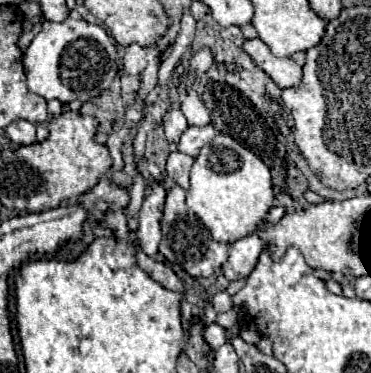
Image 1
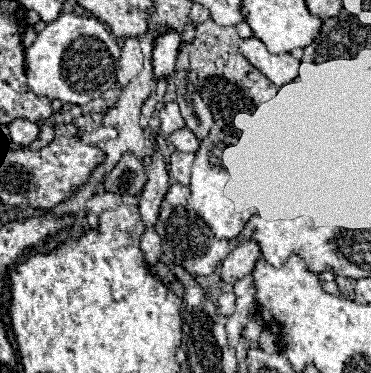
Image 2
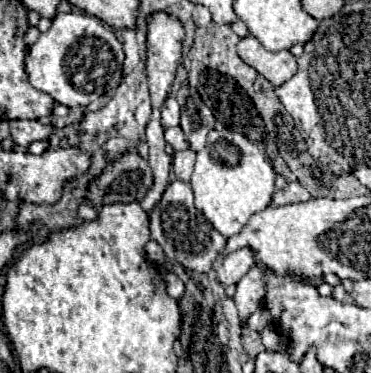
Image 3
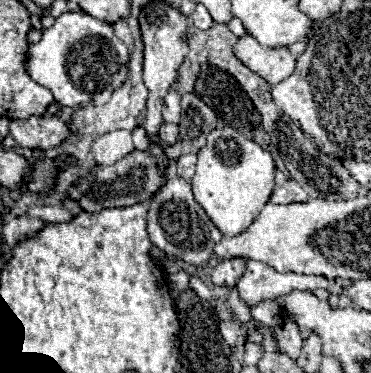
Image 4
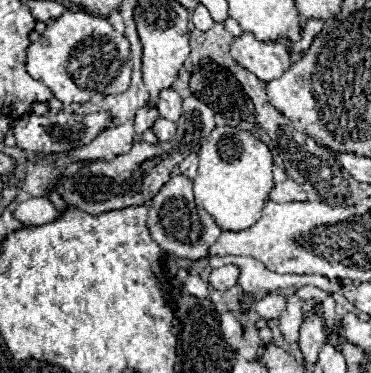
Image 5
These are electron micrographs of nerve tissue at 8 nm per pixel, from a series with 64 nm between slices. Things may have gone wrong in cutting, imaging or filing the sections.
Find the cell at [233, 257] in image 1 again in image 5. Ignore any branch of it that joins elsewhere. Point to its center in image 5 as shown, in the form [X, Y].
[224, 278]

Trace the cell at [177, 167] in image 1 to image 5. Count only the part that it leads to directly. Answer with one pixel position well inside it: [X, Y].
[188, 167]

